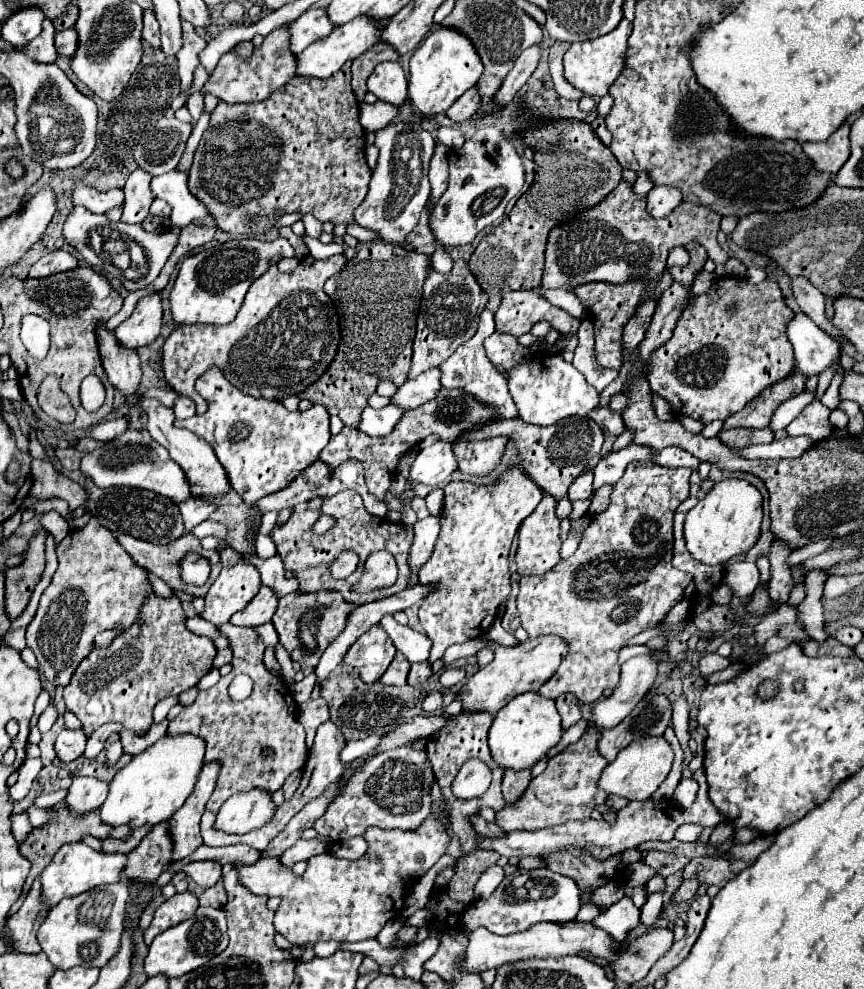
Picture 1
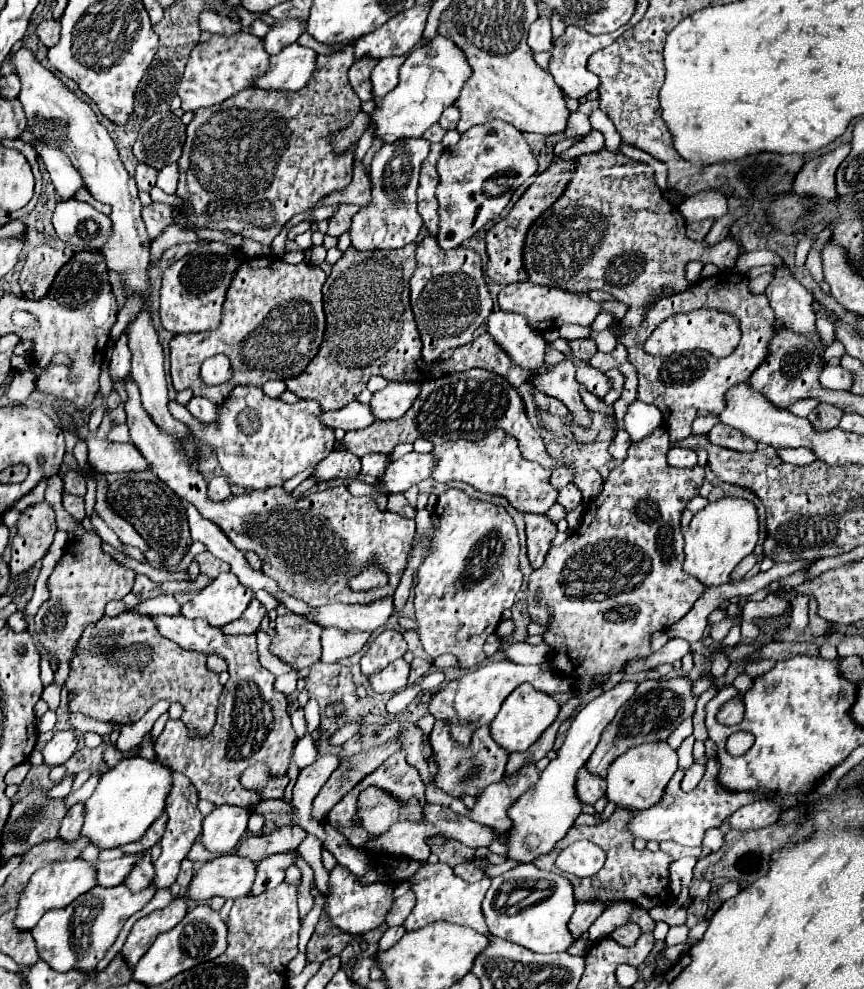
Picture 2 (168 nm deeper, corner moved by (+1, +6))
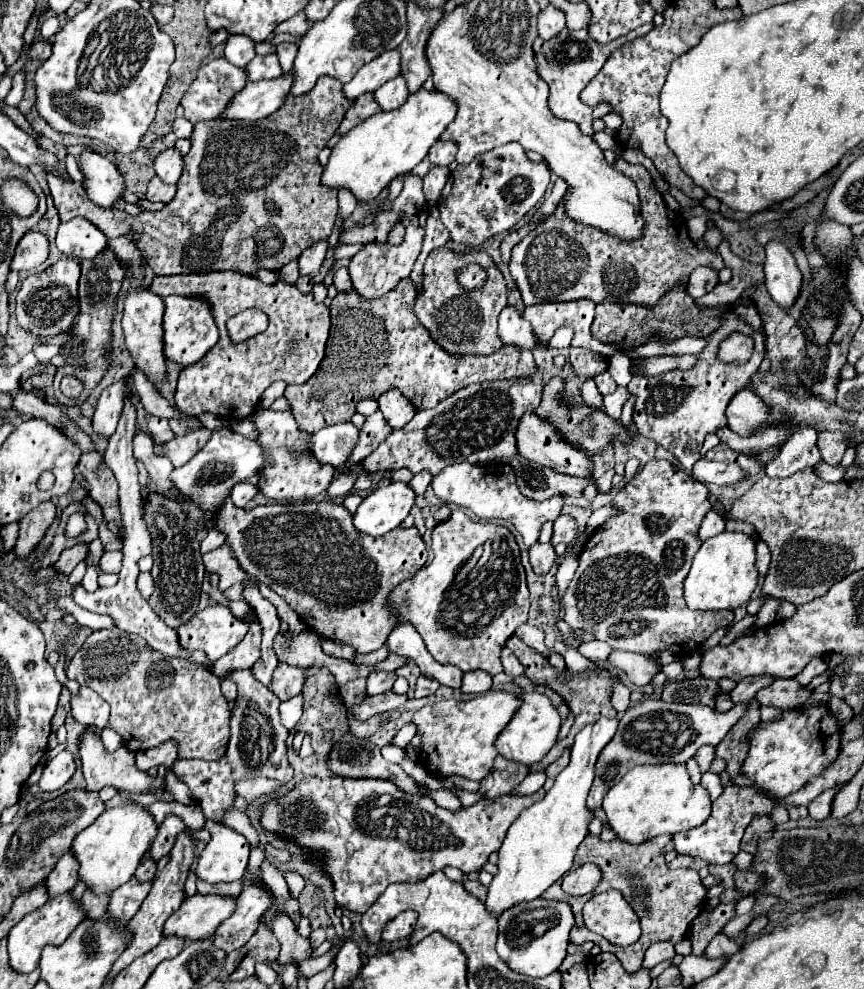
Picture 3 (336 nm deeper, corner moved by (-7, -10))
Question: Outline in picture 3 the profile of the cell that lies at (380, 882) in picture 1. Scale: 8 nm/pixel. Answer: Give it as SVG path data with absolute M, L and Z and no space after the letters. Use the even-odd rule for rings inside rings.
M195 894L185 898L181 908L173 912L165 926L163 936L179 936L183 940L211 938L215 928L231 916L237 900L229 896L203 896Z

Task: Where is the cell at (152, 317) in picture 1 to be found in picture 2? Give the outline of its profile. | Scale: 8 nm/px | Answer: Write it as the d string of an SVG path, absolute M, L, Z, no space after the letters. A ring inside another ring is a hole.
M127 330L119 336L119 340L115 340L113 346L113 356L111 356L111 374L113 378L123 380L129 374L131 368L131 348L127 344Z

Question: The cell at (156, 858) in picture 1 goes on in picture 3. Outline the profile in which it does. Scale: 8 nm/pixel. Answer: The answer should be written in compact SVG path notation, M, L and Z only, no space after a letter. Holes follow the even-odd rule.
M85 892L79 900L79 908L85 912L87 920L99 920L107 910L107 896L91 896L91 892Z

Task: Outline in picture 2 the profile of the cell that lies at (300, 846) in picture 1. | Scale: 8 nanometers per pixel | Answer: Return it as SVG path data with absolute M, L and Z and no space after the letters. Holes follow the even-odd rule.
M297 850L281 852L281 854L273 854L273 856L263 858L257 864L257 878L255 878L251 894L259 894L265 890L277 888L285 878L285 870L291 864L295 864L295 860L297 860Z

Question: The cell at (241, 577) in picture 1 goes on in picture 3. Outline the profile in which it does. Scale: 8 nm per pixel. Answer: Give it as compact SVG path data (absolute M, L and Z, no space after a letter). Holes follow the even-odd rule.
M217 604L197 612L177 630L177 636L181 648L189 652L201 650L213 664L243 640L247 628L247 622L237 620L229 608Z

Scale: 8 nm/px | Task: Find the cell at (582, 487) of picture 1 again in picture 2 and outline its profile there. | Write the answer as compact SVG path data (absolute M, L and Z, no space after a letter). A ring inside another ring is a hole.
M569 482L565 488L561 488L559 490L559 498L557 498L557 502L569 512L569 510L573 510L579 502L581 502L581 490L573 484L573 482Z

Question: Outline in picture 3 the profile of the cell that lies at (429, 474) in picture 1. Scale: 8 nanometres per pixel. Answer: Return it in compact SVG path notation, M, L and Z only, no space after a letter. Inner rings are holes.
M383 484L371 490L371 494L359 504L357 512L353 514L353 526L357 532L383 536L407 518L413 504L415 492L409 488L409 484Z

